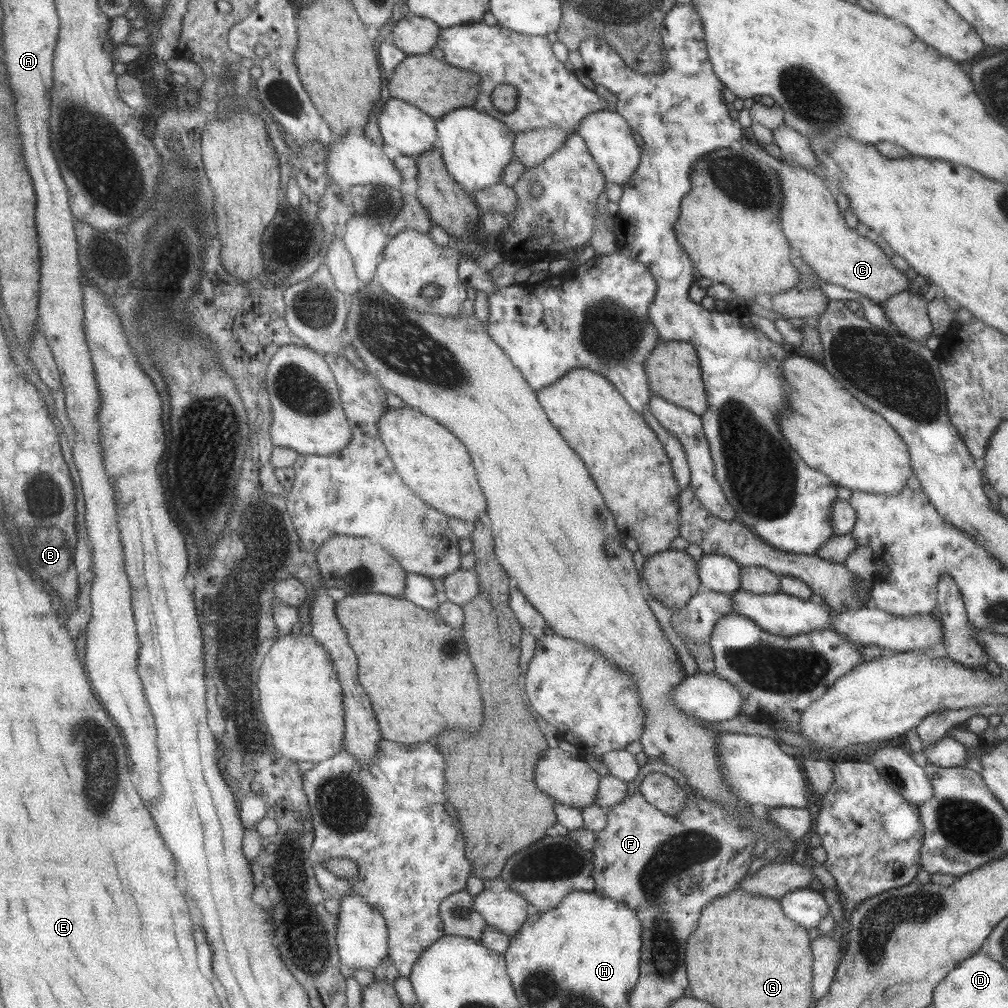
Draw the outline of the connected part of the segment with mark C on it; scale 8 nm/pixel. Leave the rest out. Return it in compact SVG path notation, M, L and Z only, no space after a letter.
M783 157L776 170L780 182L781 233L787 239L793 253L809 266L819 277L829 284L843 286L845 290L859 293L873 303L883 304L897 292L910 290L911 281L891 264L875 242L859 236L856 230L849 229L839 214L835 197L813 171Z

